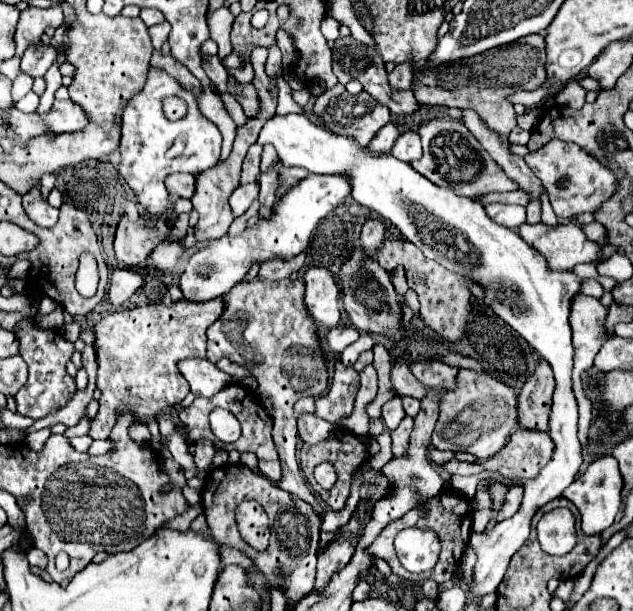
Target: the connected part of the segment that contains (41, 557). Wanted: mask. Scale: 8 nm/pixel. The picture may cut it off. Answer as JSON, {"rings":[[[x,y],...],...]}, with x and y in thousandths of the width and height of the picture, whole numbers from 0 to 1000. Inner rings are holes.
{"rings":[[[51,897],[41,910],[49,926],[58,926],[70,931],[74,925],[74,912],[71,905],[60,897]]]}

